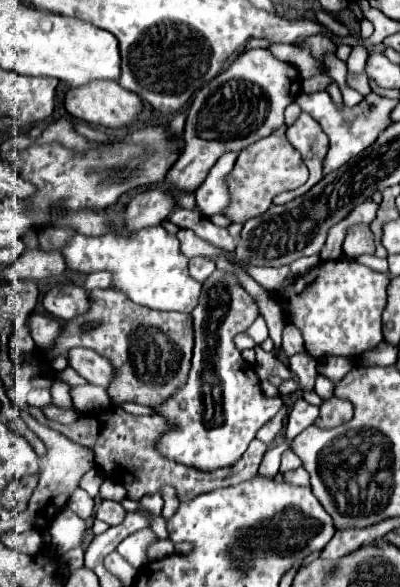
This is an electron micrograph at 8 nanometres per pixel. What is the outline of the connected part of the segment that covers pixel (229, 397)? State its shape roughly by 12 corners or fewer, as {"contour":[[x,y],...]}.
{"contour":[[203,282],[187,382],[153,406],[167,460],[235,464],[283,400],[235,348],[259,308]]}

